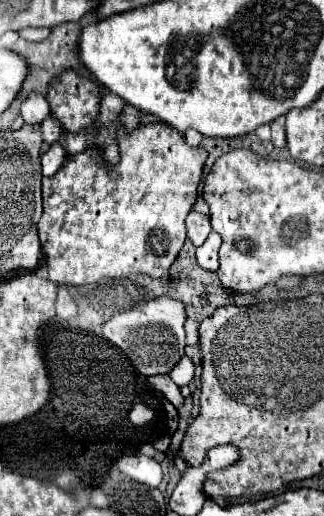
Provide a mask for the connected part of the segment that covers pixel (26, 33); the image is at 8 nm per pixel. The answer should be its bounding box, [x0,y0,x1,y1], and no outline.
[19,28,49,40]

